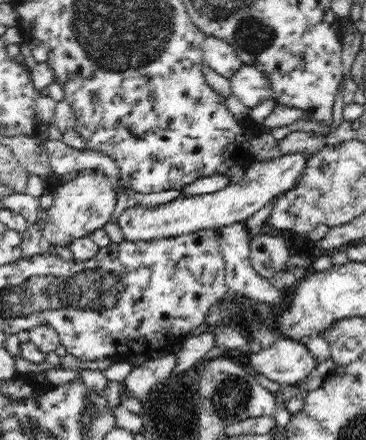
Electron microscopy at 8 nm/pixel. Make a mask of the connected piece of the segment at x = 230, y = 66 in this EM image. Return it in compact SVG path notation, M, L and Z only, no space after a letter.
M207 35L203 43L203 64L208 65L216 74L230 79L244 64L232 46L224 39Z

